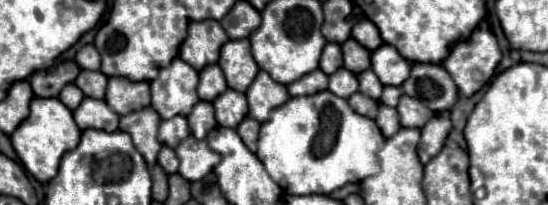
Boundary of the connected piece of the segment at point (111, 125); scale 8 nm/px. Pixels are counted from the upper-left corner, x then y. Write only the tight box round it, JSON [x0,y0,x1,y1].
[74,98,120,132]

